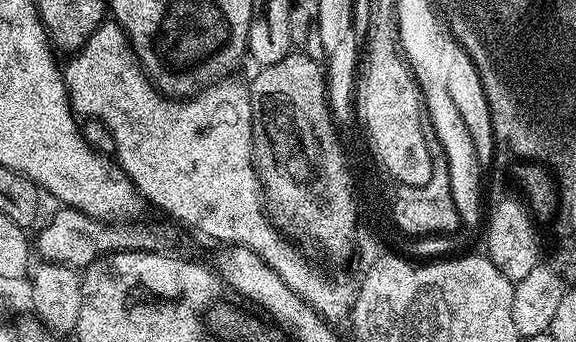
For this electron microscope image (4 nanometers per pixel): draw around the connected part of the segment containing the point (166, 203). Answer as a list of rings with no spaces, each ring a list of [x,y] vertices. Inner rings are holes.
[[[114,21],[100,23],[98,29],[94,29],[86,42],[71,52],[67,59],[68,64],[65,62],[62,70],[72,110],[85,120],[100,120],[113,134],[114,158],[128,174],[128,180],[136,186],[145,204],[153,203],[170,218],[201,231],[208,239],[217,239],[220,245],[245,247],[258,253],[258,257],[262,257],[262,261],[266,261],[266,265],[270,265],[270,269],[274,269],[274,273],[282,277],[282,281],[286,281],[302,301],[309,303],[329,323],[340,325],[343,319],[345,322],[351,316],[357,284],[351,283],[344,275],[327,275],[322,268],[315,267],[264,216],[266,196],[264,184],[256,171],[252,100],[245,84],[243,87],[236,77],[225,77],[208,84],[191,97],[165,97],[145,75],[144,67],[132,52],[128,35]]]

